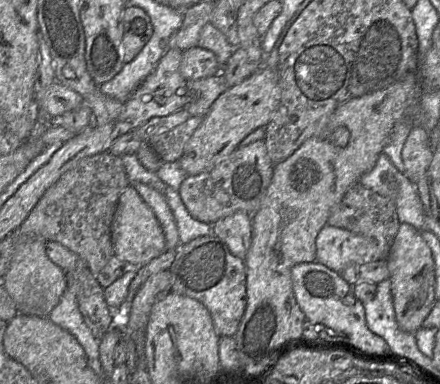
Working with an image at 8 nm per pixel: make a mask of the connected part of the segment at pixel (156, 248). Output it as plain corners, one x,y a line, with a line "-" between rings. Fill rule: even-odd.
133,186
121,193
111,223
111,240
115,255
132,266
144,266
165,250
165,236
151,207

